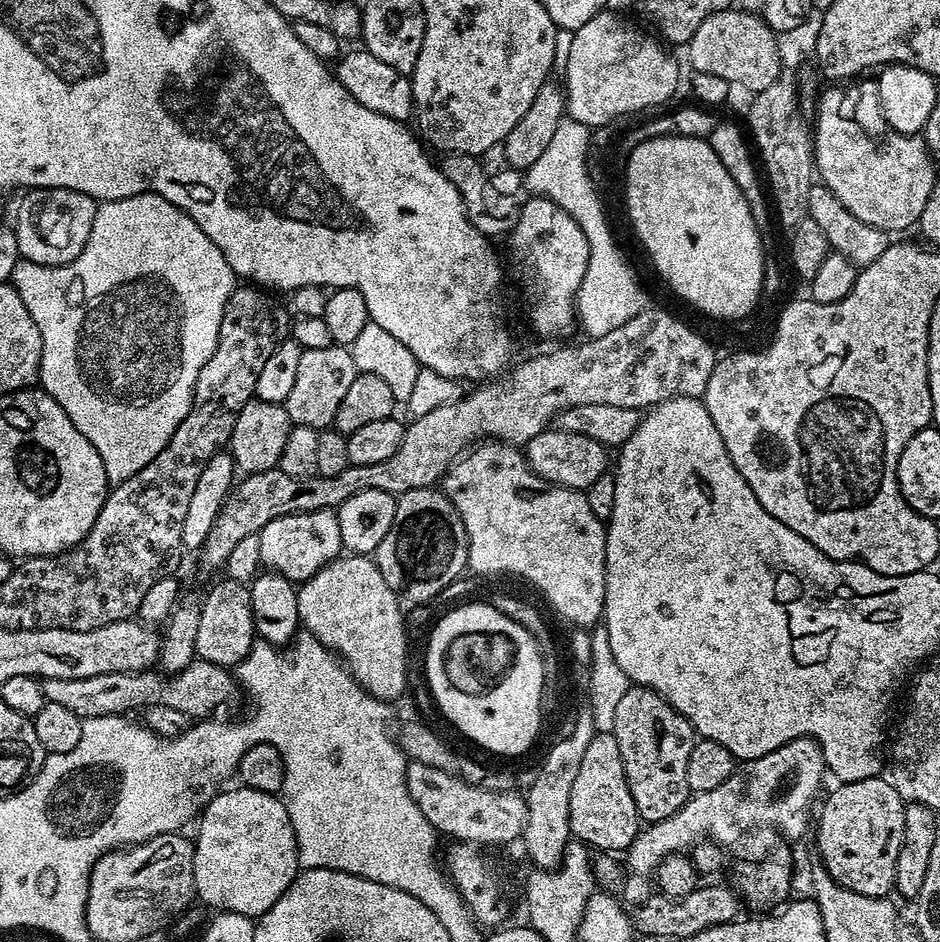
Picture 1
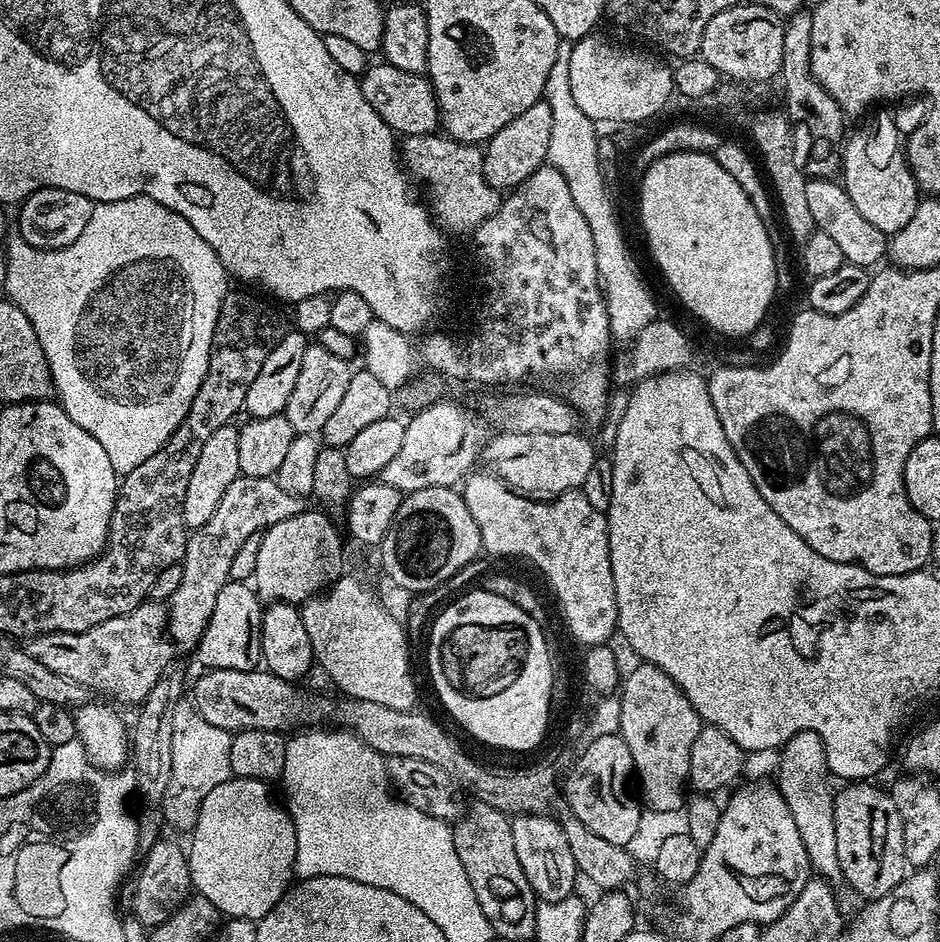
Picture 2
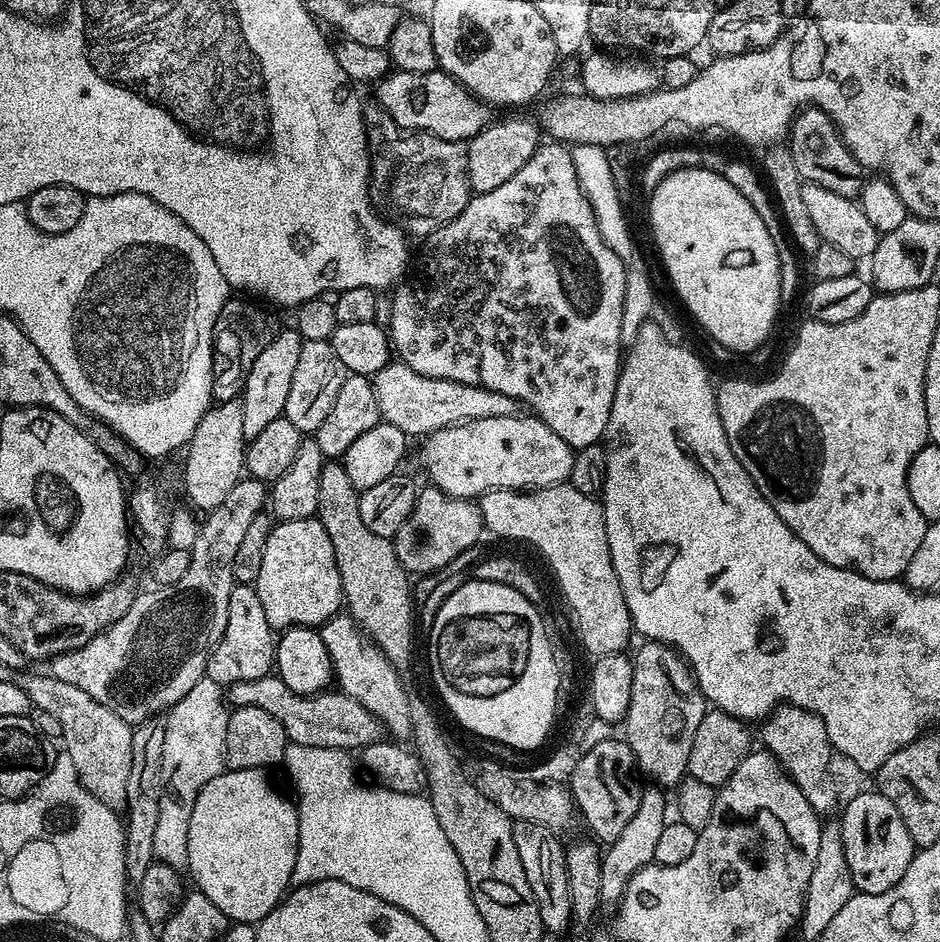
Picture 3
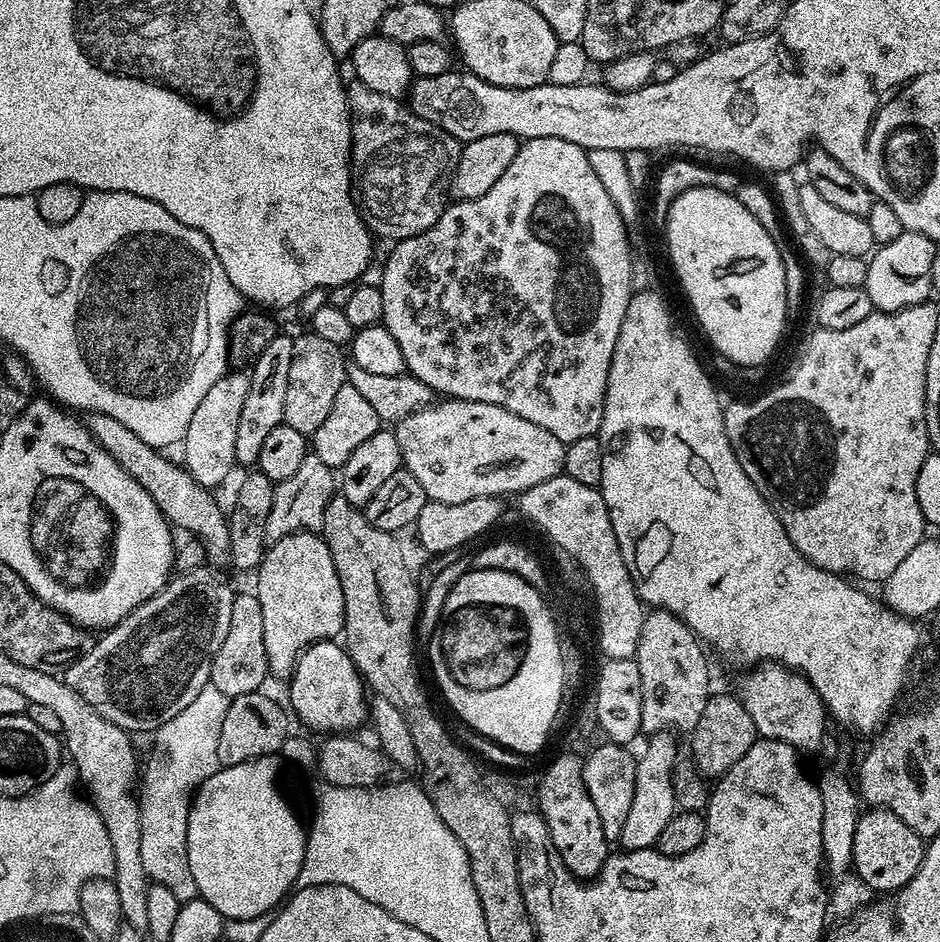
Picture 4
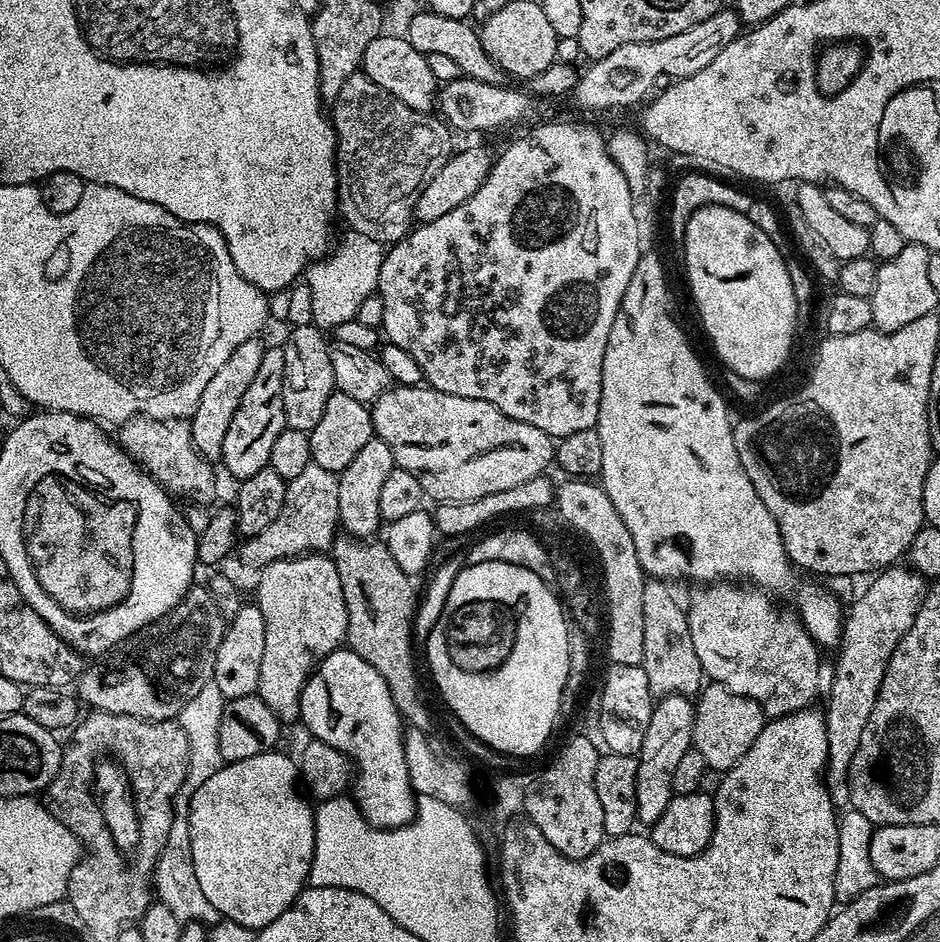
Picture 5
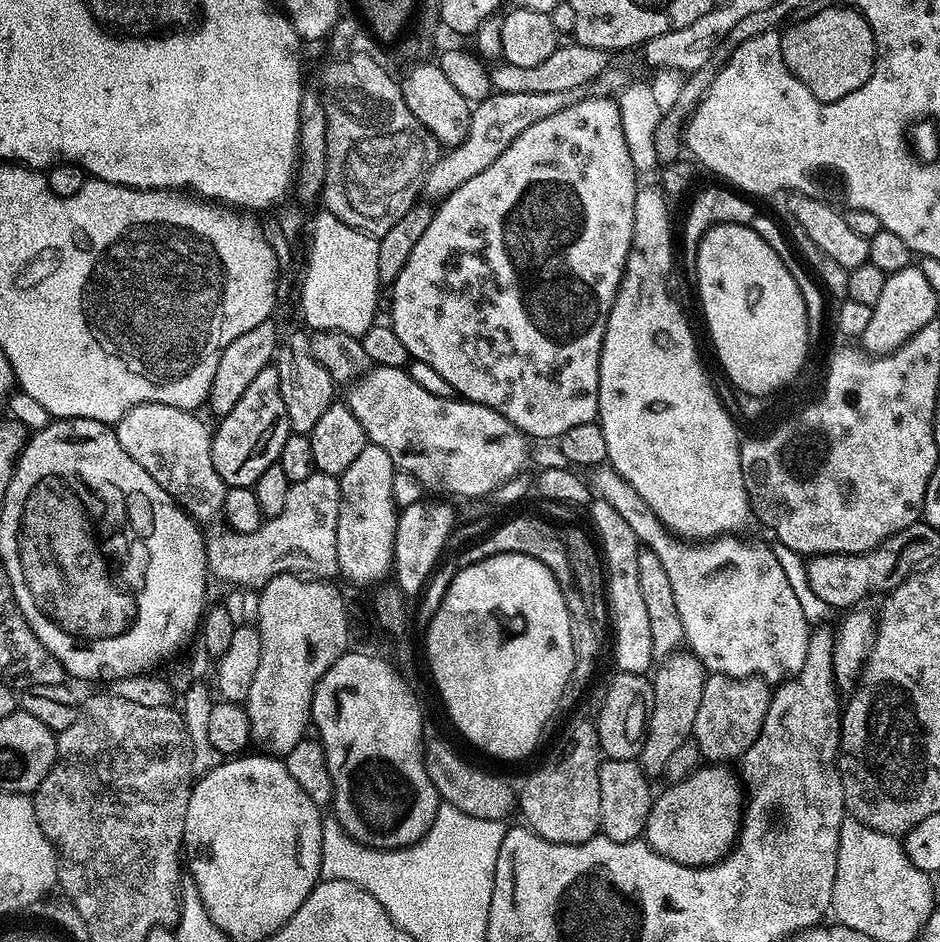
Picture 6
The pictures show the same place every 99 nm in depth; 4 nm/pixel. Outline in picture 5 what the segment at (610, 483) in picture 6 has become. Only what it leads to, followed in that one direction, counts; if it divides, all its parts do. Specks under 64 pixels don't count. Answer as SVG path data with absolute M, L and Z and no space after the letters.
M740 582L717 587L720 588L717 592L707 592L704 586L693 588L696 589L686 599L690 639L694 642L694 654L698 654L698 662L711 683L721 684L734 694L758 702L768 718L789 716L815 701L812 699L820 688L821 649L804 629L799 615L791 611L780 613L769 593Z

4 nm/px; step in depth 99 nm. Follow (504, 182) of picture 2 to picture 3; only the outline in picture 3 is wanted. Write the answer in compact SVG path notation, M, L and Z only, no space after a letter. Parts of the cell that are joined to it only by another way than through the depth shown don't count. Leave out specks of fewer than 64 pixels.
M512 114L509 120L500 120L489 123L488 127L480 131L471 140L467 141L466 151L468 153L468 183L473 193L489 192L495 190L497 186L502 186L502 182L514 178L526 162L536 153L537 148L542 143L542 128L524 114Z

